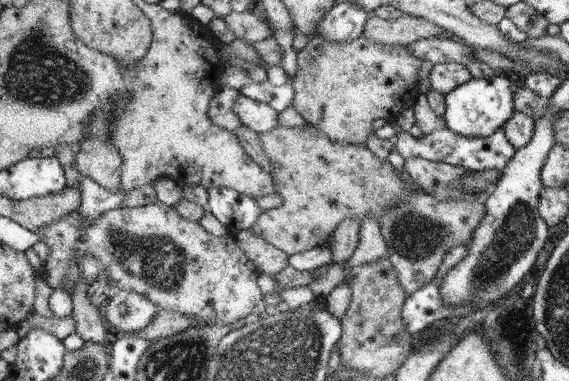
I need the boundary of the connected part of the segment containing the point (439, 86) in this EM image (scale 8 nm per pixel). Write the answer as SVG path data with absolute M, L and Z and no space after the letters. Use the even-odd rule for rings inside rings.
M459 63L434 64L429 78L431 90L440 92L445 97L472 79L469 69Z

